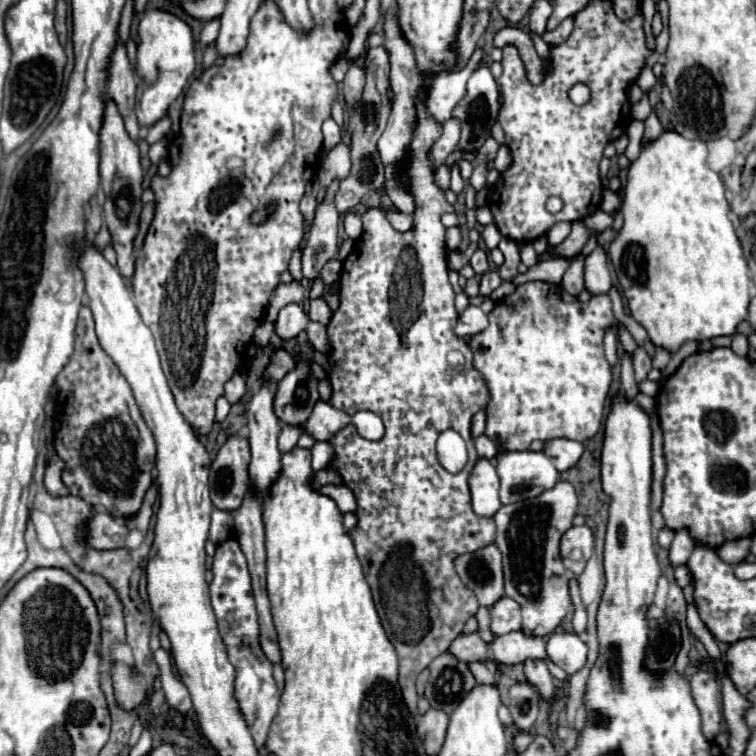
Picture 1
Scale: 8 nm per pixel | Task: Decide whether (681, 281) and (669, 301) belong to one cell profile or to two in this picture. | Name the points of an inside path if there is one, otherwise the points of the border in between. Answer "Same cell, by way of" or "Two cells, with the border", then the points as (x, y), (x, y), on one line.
Same cell, by way of (671, 311)

